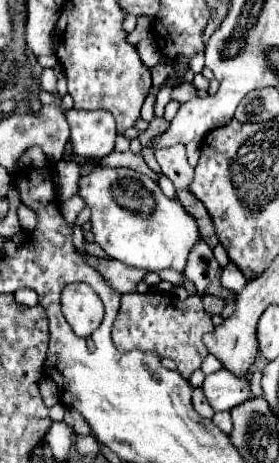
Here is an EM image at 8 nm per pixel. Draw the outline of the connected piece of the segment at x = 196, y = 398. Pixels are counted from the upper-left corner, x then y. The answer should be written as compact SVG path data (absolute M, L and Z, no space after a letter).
M195 388L195 390L193 390L191 402L193 402L193 408L195 408L195 412L197 412L199 416L203 416L203 418L213 418L215 410L207 404L205 396L201 396L201 388Z

